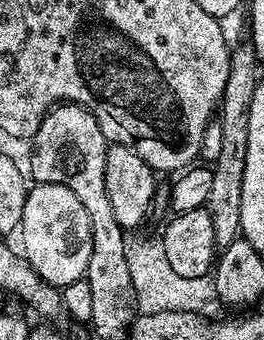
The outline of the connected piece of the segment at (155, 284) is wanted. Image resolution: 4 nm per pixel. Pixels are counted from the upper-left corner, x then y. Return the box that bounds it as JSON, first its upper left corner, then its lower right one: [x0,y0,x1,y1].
[128,239,216,314]

